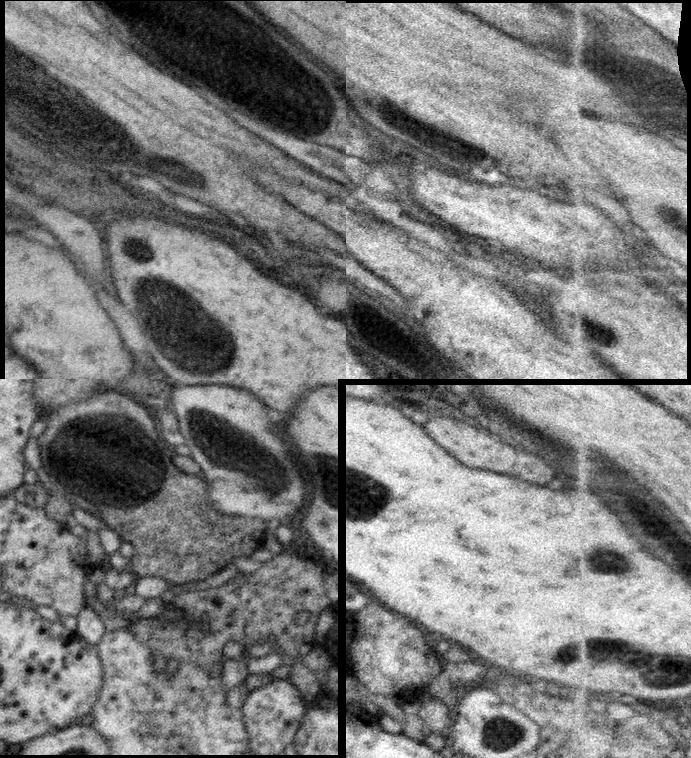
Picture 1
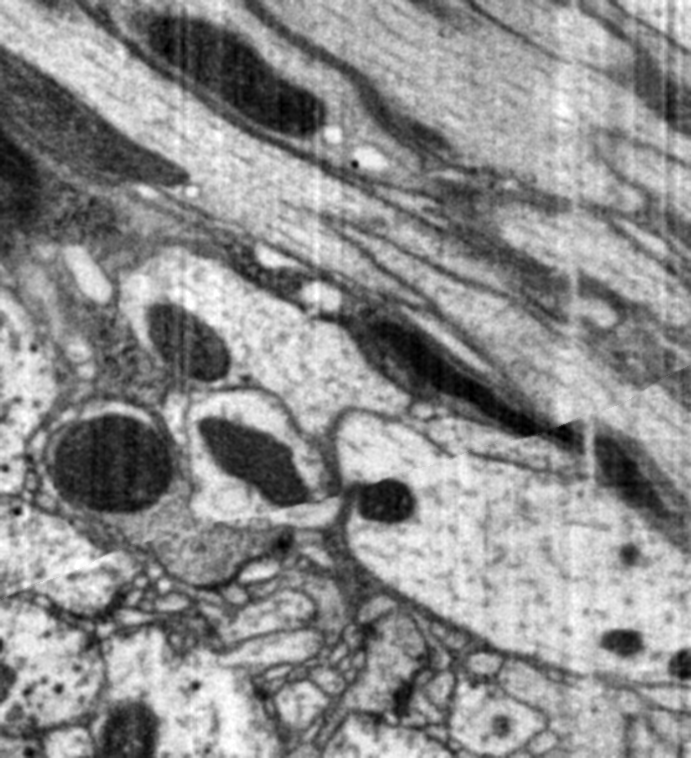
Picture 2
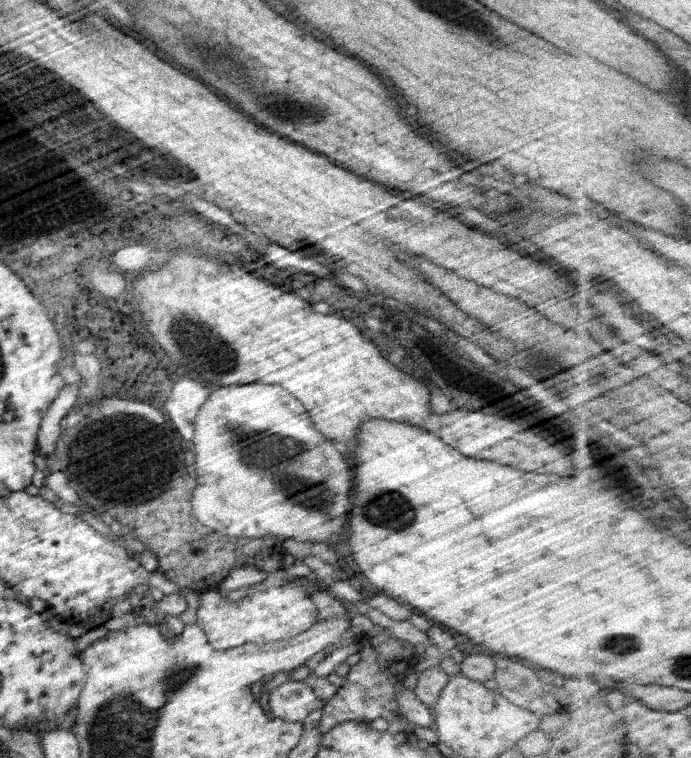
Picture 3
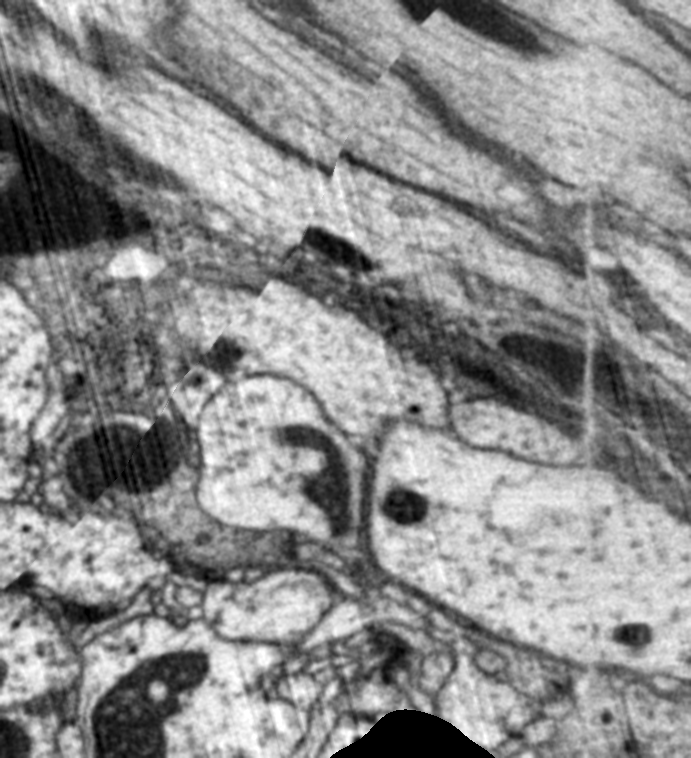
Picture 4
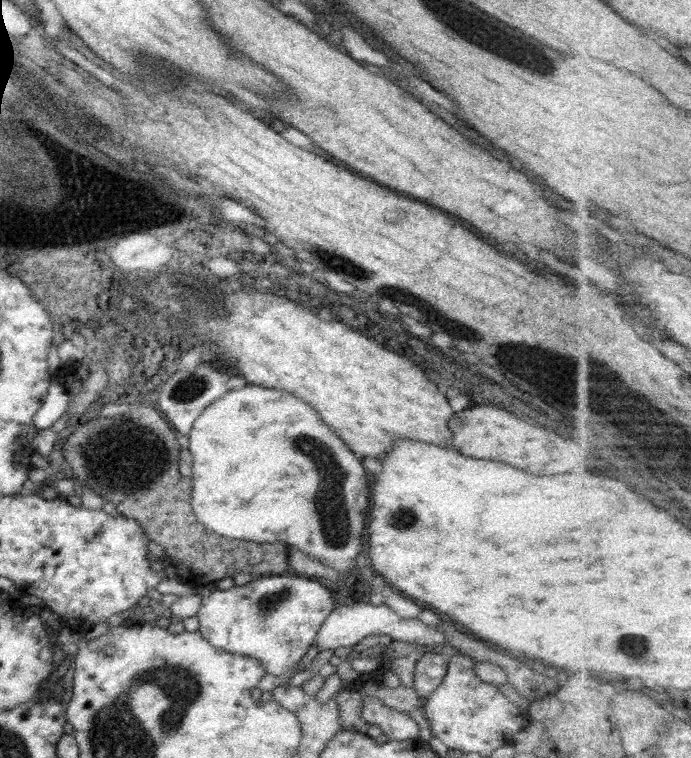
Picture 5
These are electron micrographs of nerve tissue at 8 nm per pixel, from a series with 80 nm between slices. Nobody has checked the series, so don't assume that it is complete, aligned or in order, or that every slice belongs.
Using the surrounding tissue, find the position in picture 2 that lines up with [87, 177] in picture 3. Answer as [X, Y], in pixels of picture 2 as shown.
[79, 180]

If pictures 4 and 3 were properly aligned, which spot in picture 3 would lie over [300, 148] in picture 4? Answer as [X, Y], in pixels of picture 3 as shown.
[307, 139]

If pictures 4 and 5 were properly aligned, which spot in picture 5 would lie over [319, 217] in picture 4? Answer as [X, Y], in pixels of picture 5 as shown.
[312, 226]

